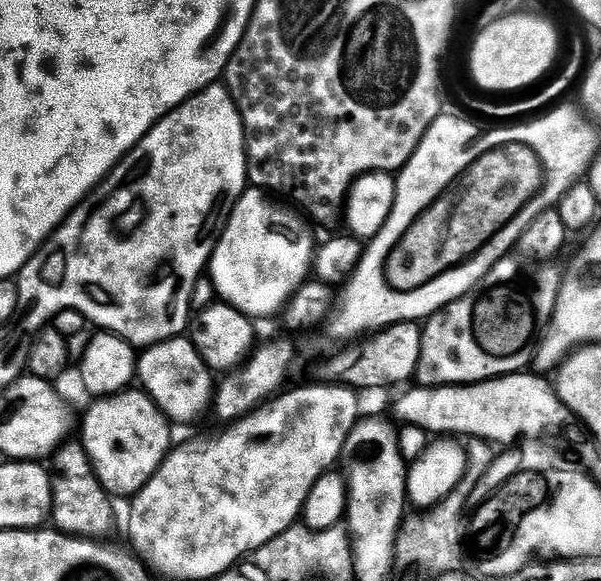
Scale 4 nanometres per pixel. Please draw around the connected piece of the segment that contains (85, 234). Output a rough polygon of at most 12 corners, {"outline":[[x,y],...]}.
{"outline":[[214,84],[160,118],[16,275],[22,328],[78,310],[182,337],[245,125]]}

